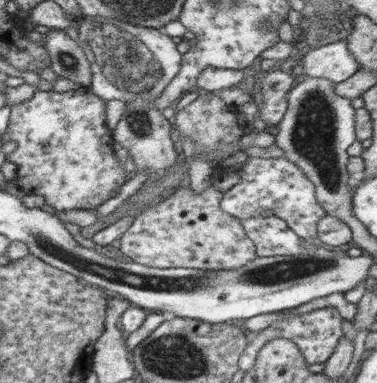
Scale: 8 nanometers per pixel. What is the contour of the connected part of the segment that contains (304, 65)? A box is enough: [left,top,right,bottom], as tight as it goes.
[298,36,359,84]

